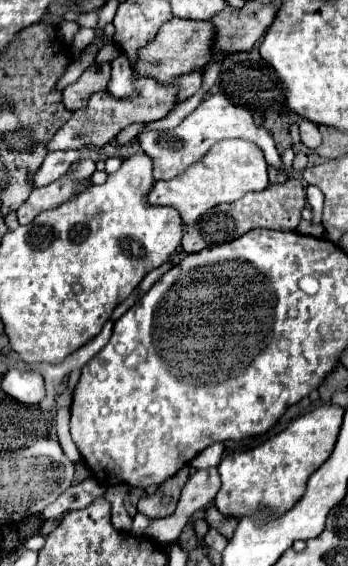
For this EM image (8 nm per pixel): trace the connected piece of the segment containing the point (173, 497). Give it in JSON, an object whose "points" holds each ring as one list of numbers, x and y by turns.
{"points":[[183,467,175,477,161,483,157,493,143,497,139,501,139,505,137,505,139,513,147,515,149,519,163,519,163,517,173,515,177,501,179,501,179,495,181,495,181,489,187,483,187,477,189,477,189,469]]}

